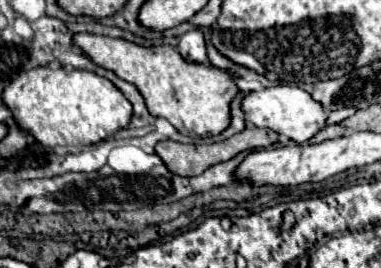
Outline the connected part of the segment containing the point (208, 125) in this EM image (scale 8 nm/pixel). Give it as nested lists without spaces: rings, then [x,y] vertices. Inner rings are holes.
[[[93,33],[73,35],[73,43],[83,49],[97,65],[115,71],[121,79],[137,85],[145,97],[147,109],[155,117],[165,117],[179,133],[207,137],[223,133],[231,125],[231,101],[237,97],[237,75],[205,63],[185,63],[181,53],[171,45],[143,47],[127,39],[103,37]]]

